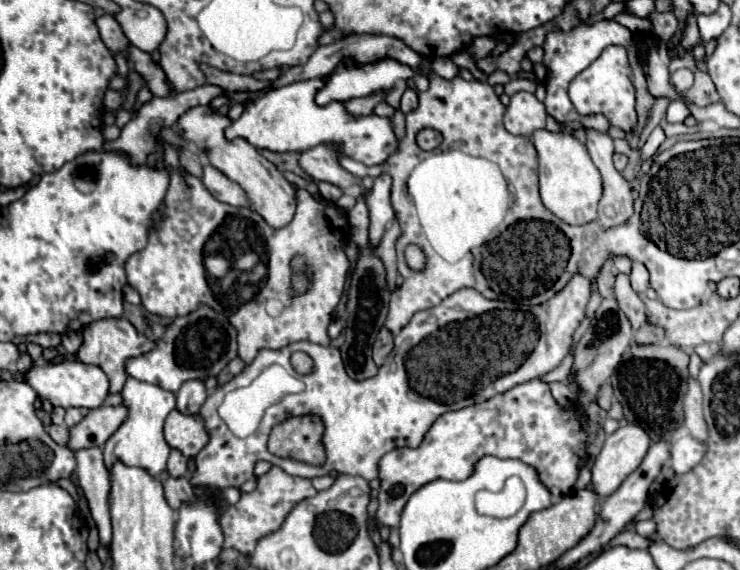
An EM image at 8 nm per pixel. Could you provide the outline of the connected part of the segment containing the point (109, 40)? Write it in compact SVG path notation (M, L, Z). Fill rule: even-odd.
M98 17L96 25L100 29L102 41L106 43L106 47L116 53L116 51L126 51L129 41L124 35L120 25L116 23L114 17Z

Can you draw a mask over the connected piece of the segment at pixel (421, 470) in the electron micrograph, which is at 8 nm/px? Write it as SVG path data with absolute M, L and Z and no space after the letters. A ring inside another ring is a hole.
M538 379L520 383L506 393L494 395L472 407L440 415L418 449L394 449L380 461L380 507L376 519L380 525L398 527L400 513L414 491L434 479L464 481L472 475L474 465L484 455L500 459L518 459L536 469L538 479L552 493L564 497L572 493L578 479L580 463L586 455L586 429L582 423L584 409L576 403L558 405L548 383Z

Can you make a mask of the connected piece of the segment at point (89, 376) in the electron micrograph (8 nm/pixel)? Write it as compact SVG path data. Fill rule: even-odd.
M60 361L60 363L32 363L30 369L26 369L24 373L24 381L28 381L28 385L38 393L40 399L50 401L54 407L86 407L86 409L96 409L104 403L106 395L108 395L108 377L104 375L104 371L100 371L100 367L96 365L88 365L88 363L80 363L80 361Z

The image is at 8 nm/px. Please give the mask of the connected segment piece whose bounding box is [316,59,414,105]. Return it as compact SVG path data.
M344 59L326 79L326 85L318 91L316 95L316 103L318 105L328 105L332 101L348 101L348 99L354 99L354 97L364 97L364 95L370 95L374 91L380 91L380 89L392 89L394 83L398 79L410 79L414 77L414 69L408 67L408 65L402 65L394 59L382 59L378 63L372 63L372 65L364 65L364 63L356 63L352 59Z

